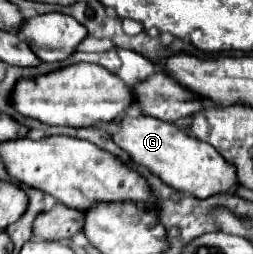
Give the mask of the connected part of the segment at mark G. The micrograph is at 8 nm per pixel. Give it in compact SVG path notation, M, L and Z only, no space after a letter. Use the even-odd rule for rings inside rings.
M148 115L124 117L116 123L118 123L118 131L112 133L112 141L136 165L150 169L150 173L160 177L166 185L174 187L176 191L194 195L198 199L206 199L216 193L226 193L236 183L236 171L232 171L230 163L224 163L220 153L210 143L190 137L174 123L160 121Z

